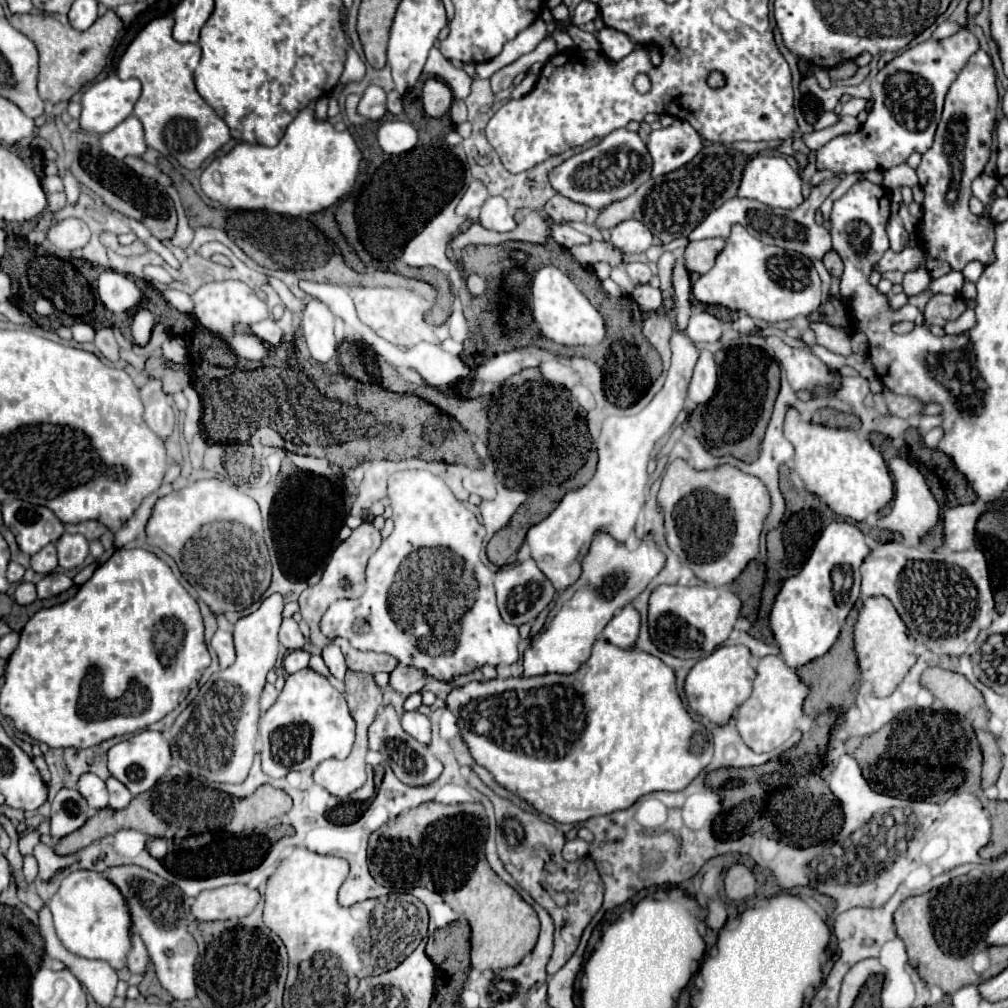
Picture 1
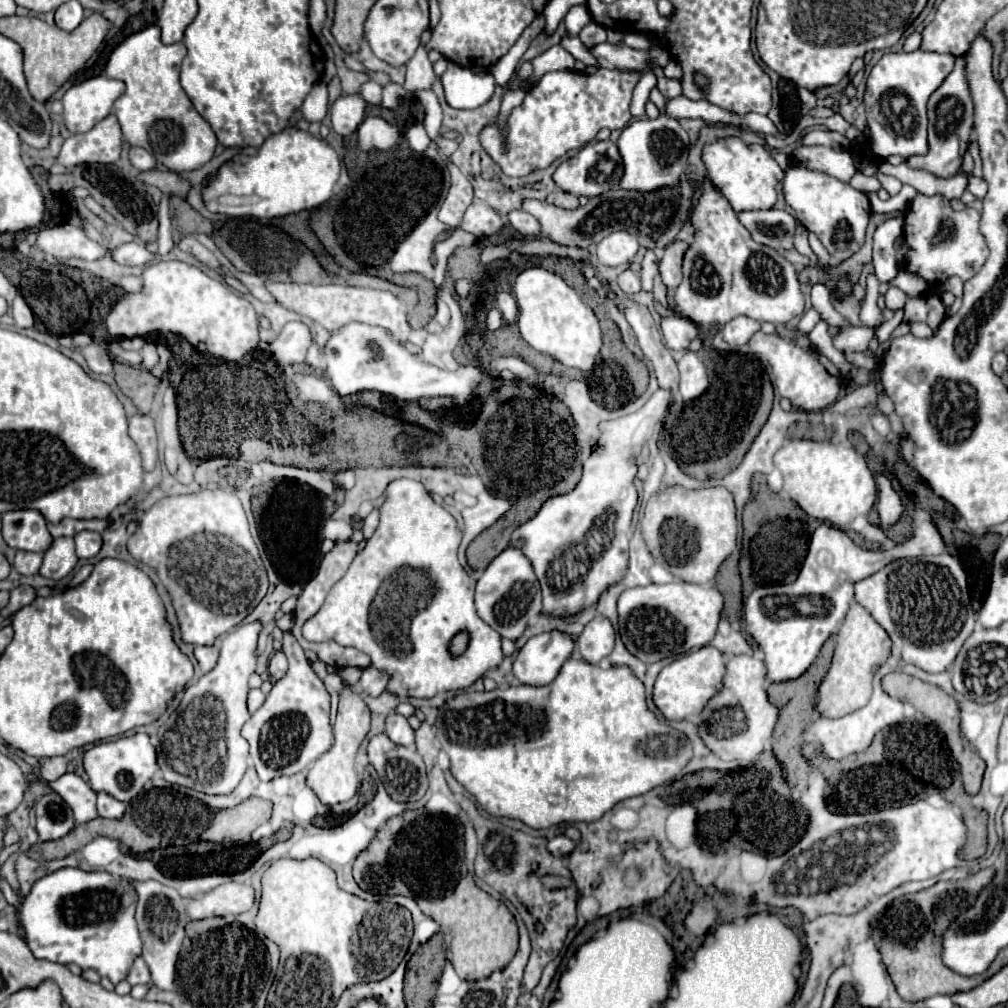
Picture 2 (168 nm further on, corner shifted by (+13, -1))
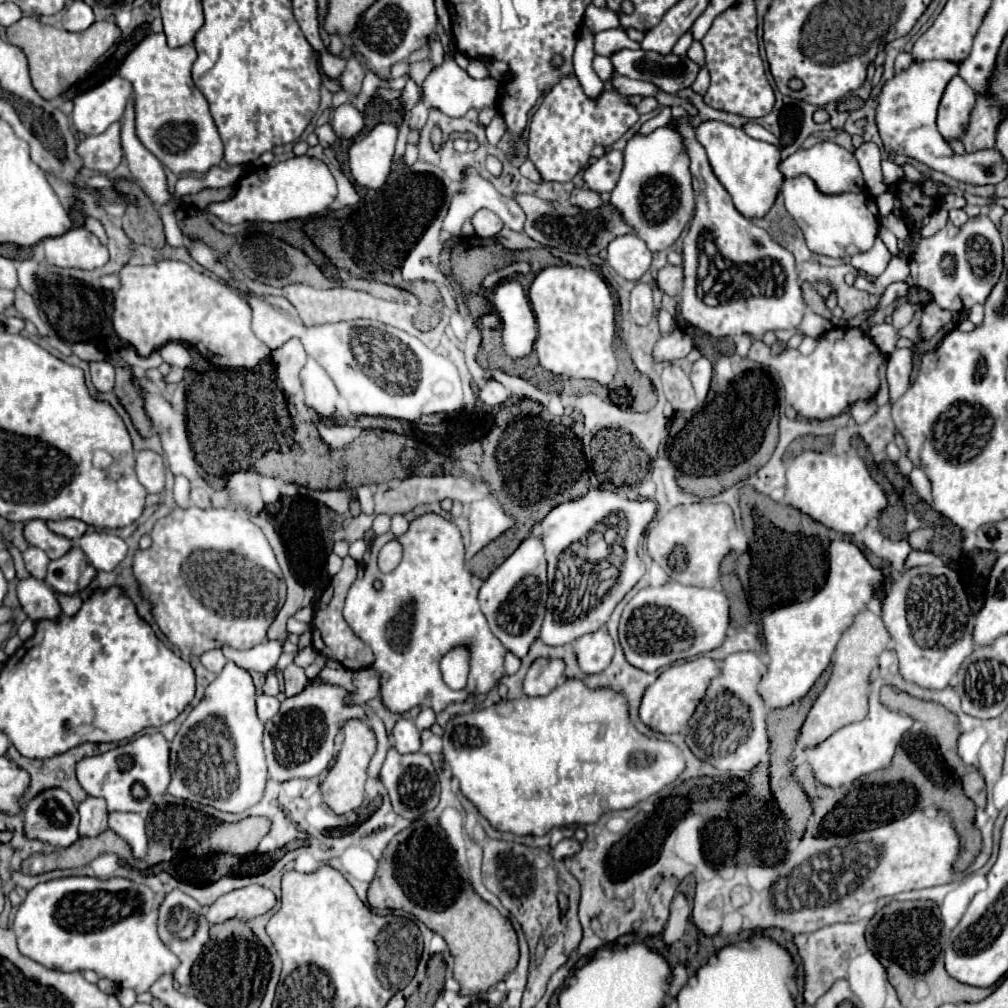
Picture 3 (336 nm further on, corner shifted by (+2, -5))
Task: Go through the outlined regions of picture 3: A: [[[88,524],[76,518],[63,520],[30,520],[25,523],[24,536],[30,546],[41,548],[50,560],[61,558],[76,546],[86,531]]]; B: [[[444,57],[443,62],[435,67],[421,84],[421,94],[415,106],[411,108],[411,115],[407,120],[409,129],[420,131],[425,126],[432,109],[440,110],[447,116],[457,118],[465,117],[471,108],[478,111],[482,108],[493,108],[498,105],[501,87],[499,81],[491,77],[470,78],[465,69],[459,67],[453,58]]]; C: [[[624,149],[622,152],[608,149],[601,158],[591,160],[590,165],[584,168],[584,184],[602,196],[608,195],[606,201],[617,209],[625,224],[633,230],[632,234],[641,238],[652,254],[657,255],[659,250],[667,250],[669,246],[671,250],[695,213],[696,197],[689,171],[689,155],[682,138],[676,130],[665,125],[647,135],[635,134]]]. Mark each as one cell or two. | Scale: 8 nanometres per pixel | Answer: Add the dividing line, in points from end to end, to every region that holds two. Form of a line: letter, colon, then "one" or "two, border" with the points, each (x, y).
A: two, border (46, 521), (46, 525), (52, 531), (75, 541)
B: one
C: two, border (623, 151), (623, 163), (620, 174), (608, 194)

